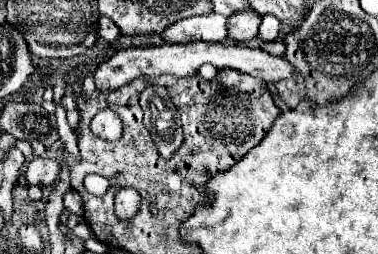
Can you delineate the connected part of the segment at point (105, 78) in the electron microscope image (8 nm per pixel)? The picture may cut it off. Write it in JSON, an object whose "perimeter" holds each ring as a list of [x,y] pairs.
{"perimeter":[[[186,43],[186,45],[158,45],[158,47],[128,47],[126,51],[114,53],[108,61],[100,63],[94,71],[96,89],[106,93],[120,89],[134,81],[136,77],[160,77],[160,75],[174,75],[174,77],[190,77],[196,75],[198,67],[204,63],[212,63],[218,69],[230,67],[254,77],[264,79],[266,83],[276,83],[294,75],[294,65],[286,57],[270,55],[264,49],[250,49],[242,45],[226,45],[226,43]]]}

